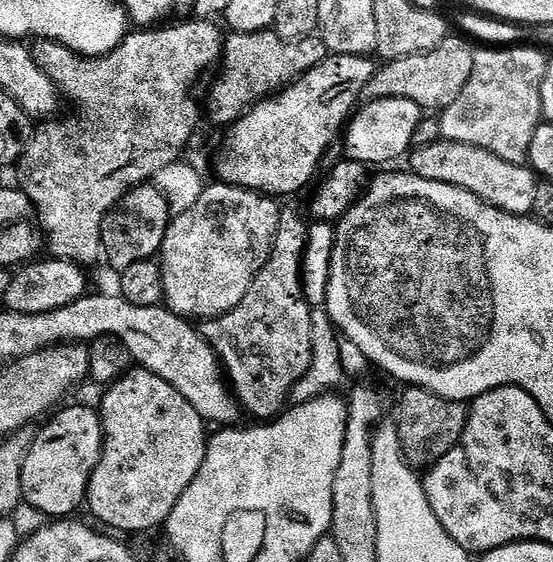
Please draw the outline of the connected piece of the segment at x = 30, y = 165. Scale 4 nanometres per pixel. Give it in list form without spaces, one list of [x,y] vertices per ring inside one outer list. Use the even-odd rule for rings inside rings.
[[[188,18],[188,23],[175,23],[172,27],[168,25],[159,25],[154,29],[135,29],[128,33],[113,49],[104,55],[89,57],[69,49],[52,39],[37,39],[30,44],[31,56],[37,65],[49,78],[57,85],[60,96],[65,97],[79,110],[79,119],[56,118],[54,121],[44,122],[42,125],[34,128],[29,145],[25,153],[20,157],[17,170],[19,170],[18,186],[29,197],[33,208],[34,218],[41,228],[45,240],[45,247],[48,252],[56,259],[67,259],[70,263],[77,263],[84,269],[91,269],[95,262],[100,262],[103,255],[103,222],[108,213],[127,196],[128,191],[133,187],[142,187],[150,184],[155,175],[159,174],[167,165],[173,165],[174,162],[184,158],[183,150],[187,147],[187,142],[195,135],[195,130],[199,127],[199,115],[201,119],[201,107],[195,104],[195,86],[199,83],[199,78],[210,69],[211,66],[218,64],[223,57],[223,44],[225,42],[225,31],[222,26],[218,27],[218,22],[209,19]]]

